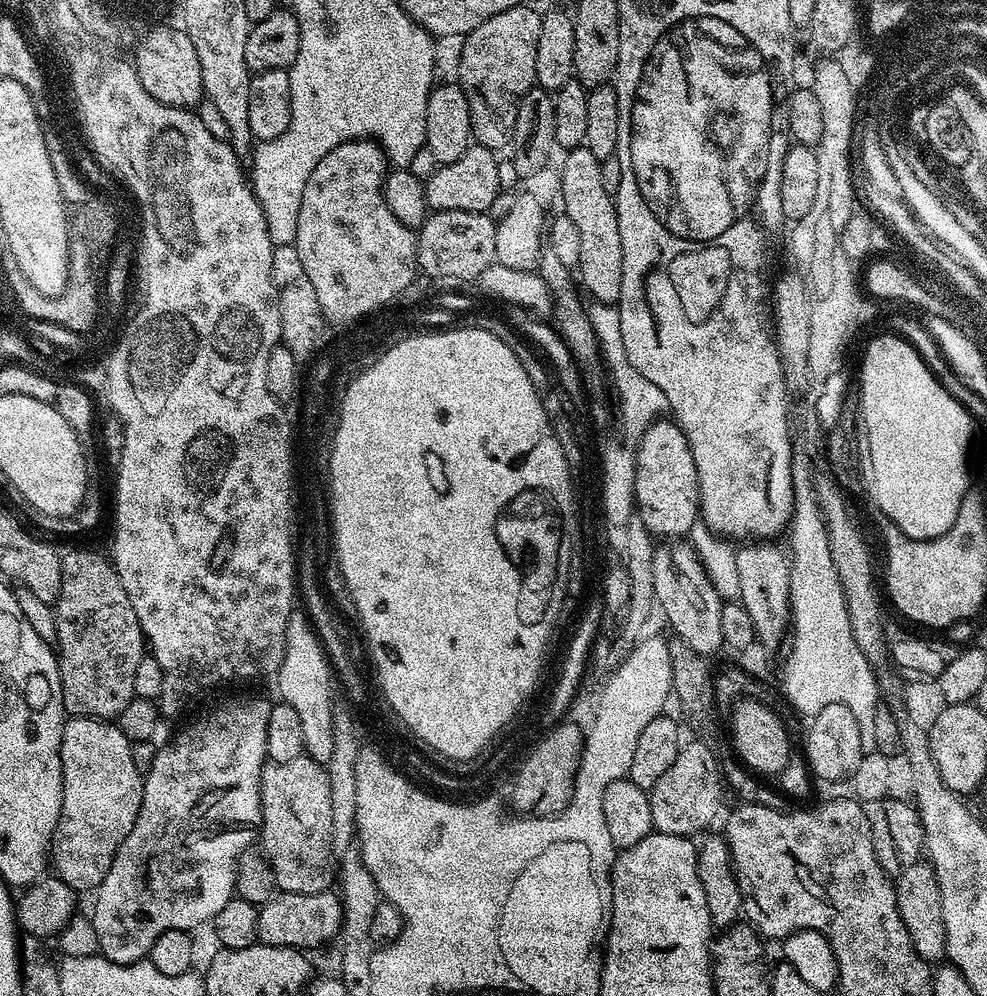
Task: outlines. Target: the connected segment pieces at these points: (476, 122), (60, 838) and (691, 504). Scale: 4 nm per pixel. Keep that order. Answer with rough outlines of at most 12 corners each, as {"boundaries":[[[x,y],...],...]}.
{"boundaries":[[[502,10],[463,37],[472,138],[507,149],[536,84],[544,17]],[[69,719],[55,875],[106,878],[144,778],[119,726]],[[656,419],[634,448],[635,511],[654,538],[700,514],[690,442]]]}

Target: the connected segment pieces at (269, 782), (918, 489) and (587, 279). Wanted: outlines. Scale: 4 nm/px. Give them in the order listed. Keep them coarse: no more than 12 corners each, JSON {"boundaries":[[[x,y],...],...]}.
{"boundaries":[[[265,763],[258,840],[277,889],[334,880],[327,767]],[[876,336],[858,407],[872,500],[912,540],[970,485],[958,410],[899,336]],[[567,149],[563,215],[578,230],[578,284],[622,294],[622,234],[600,160]]]}

